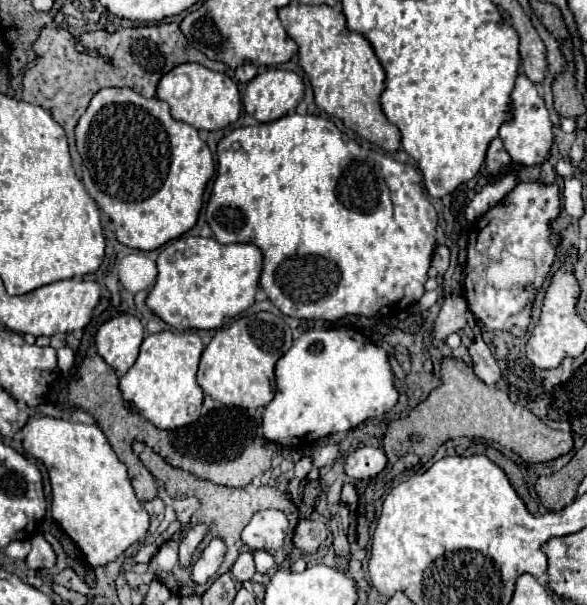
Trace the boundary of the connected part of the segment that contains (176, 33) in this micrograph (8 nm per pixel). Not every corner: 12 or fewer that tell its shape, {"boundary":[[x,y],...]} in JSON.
{"boundary":[[175,22],[109,34],[99,56],[69,30],[33,42],[23,100],[73,130],[101,88],[153,98],[183,62],[217,72]]}

